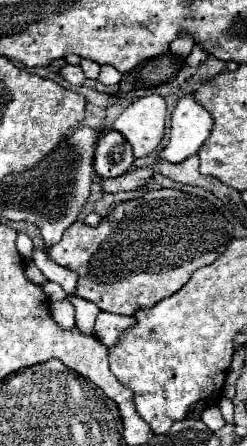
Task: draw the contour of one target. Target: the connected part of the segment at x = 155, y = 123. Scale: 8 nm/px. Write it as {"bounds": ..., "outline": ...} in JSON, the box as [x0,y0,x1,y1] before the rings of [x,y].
{"bounds":[112,95,166,157],"outline":[[[148,95],[130,103],[112,123],[112,129],[126,137],[126,141],[134,149],[134,157],[146,157],[158,147],[158,143],[164,137],[164,119],[166,119],[166,101],[160,95]]]}

